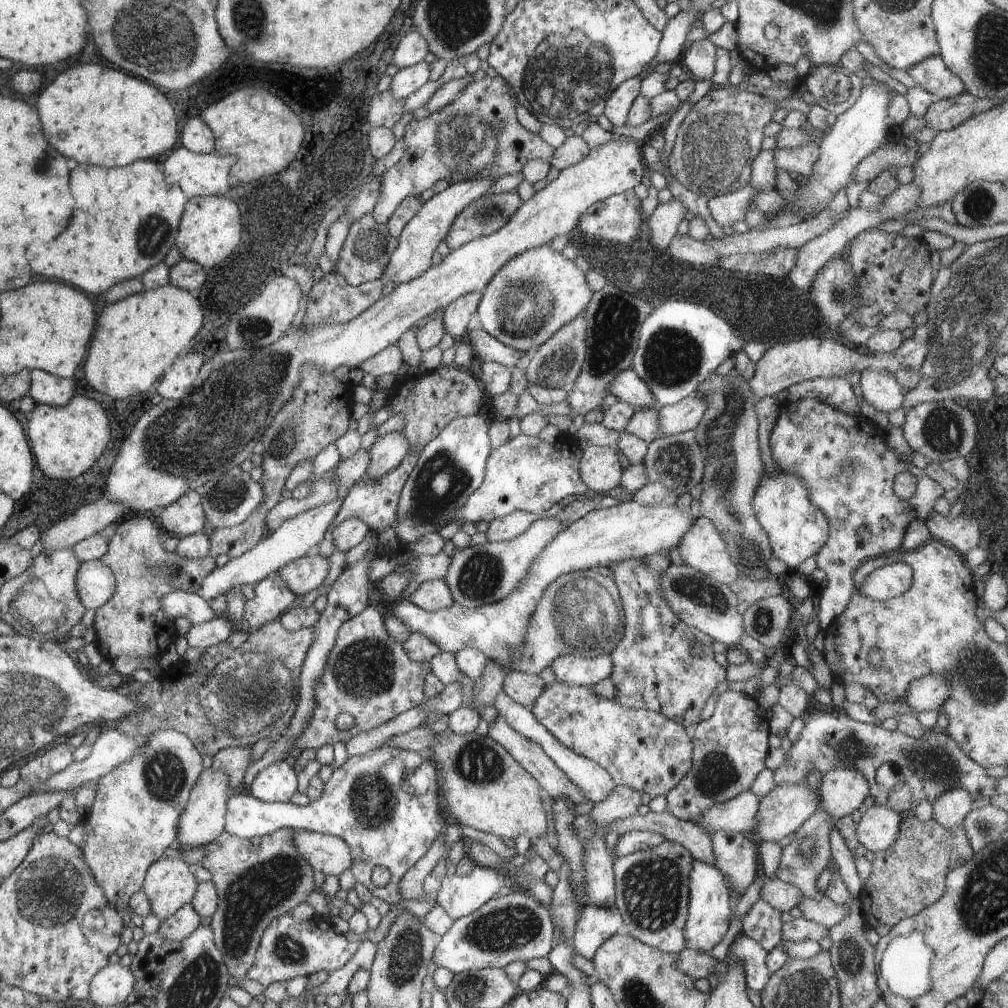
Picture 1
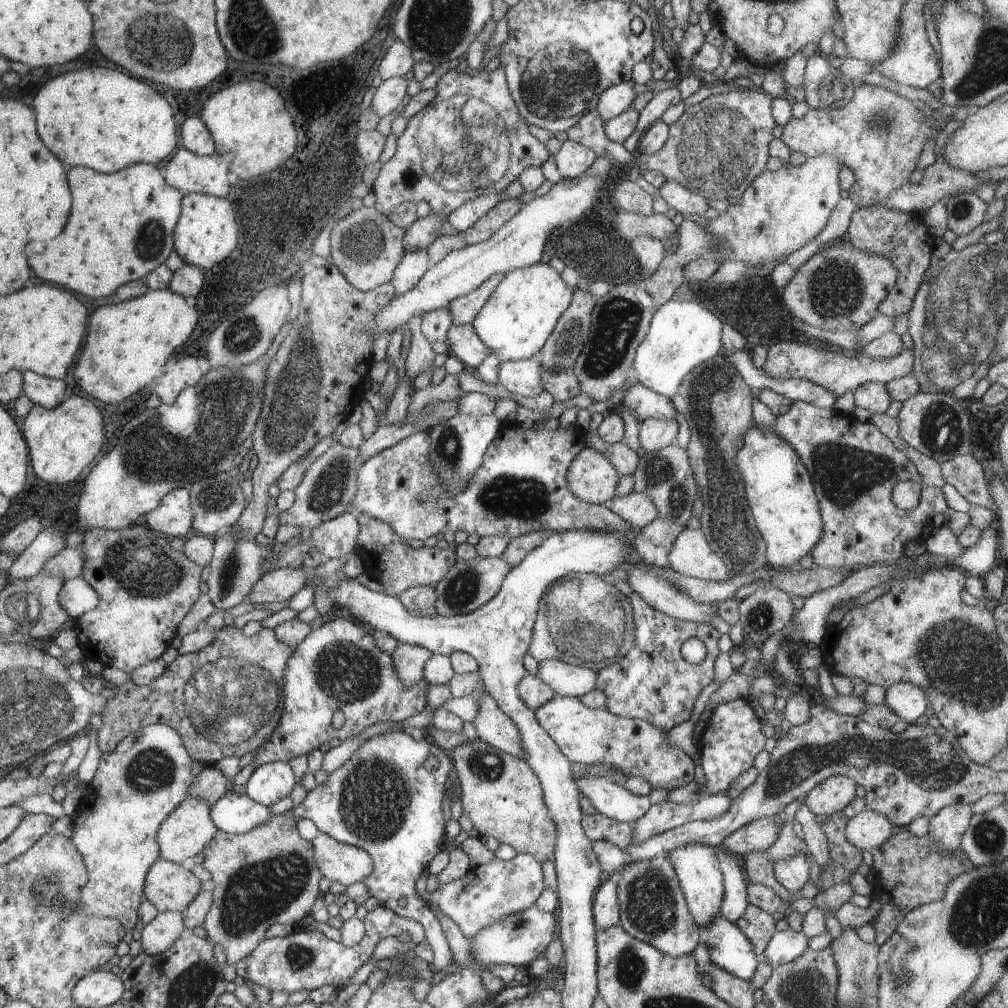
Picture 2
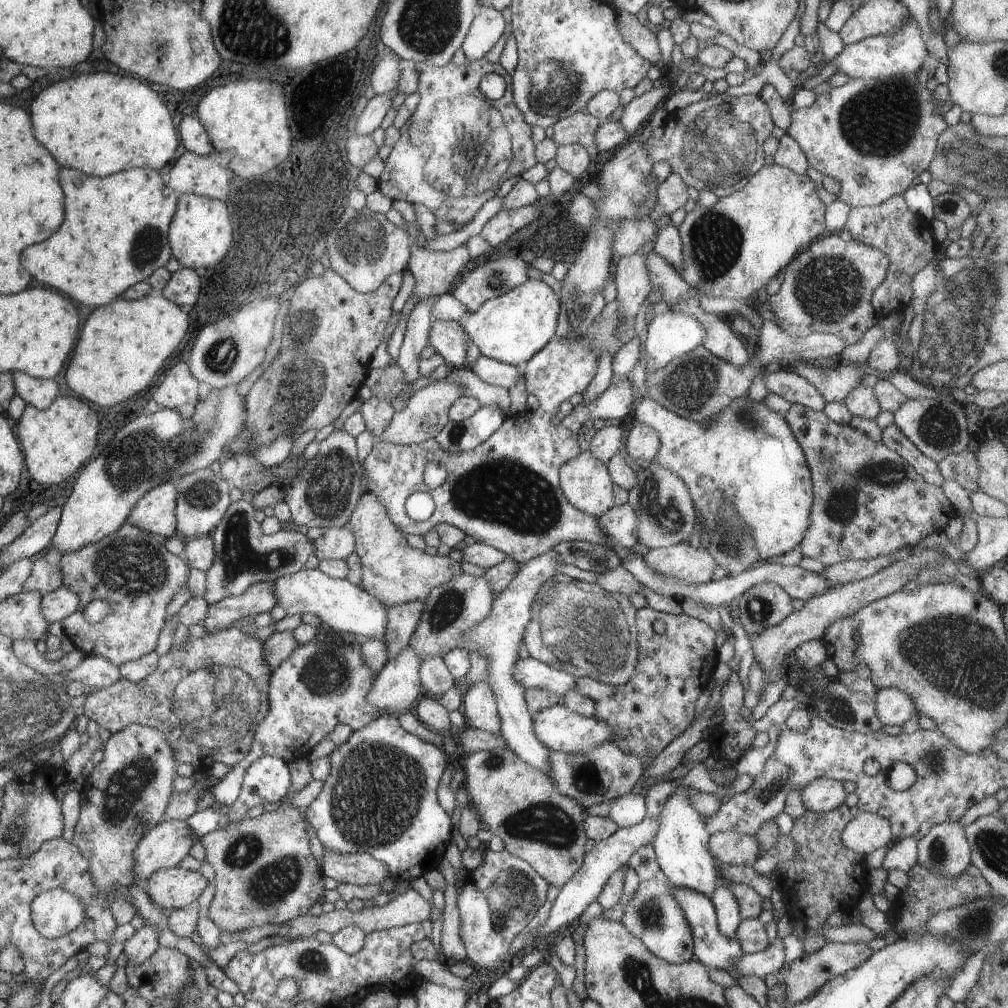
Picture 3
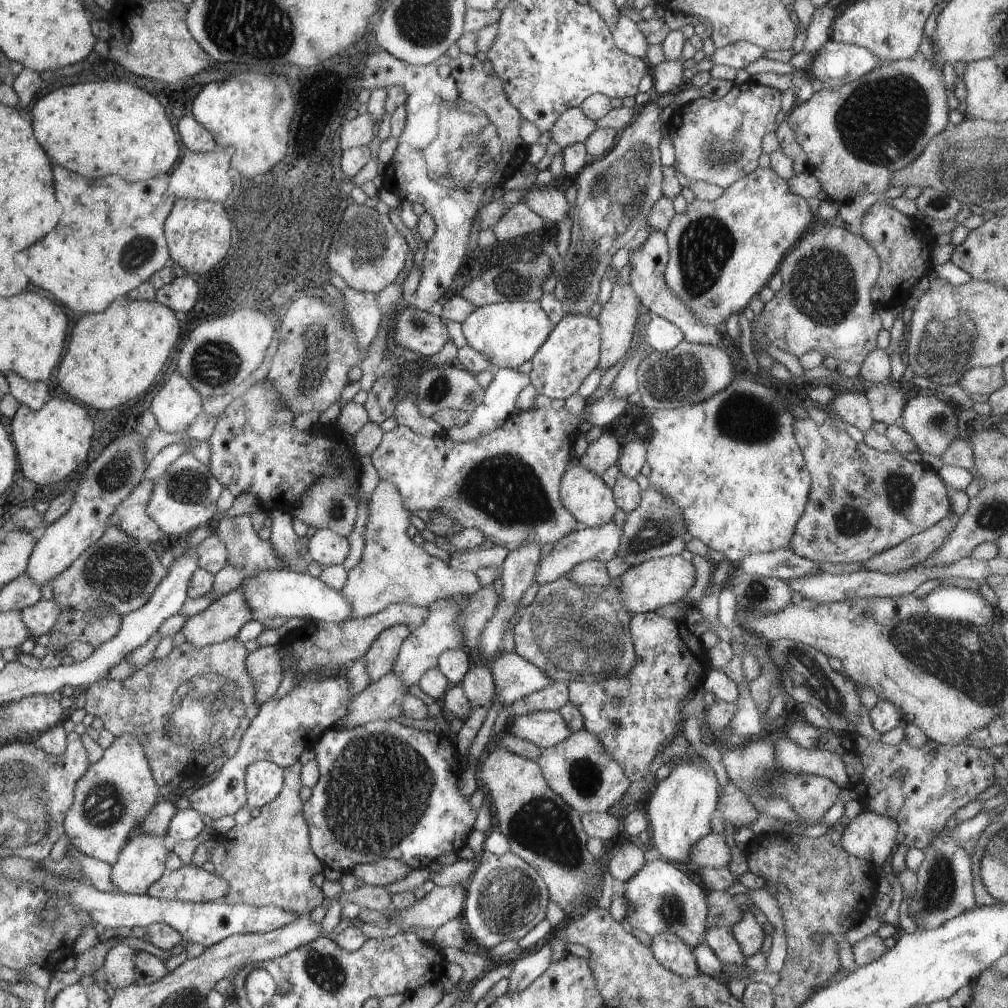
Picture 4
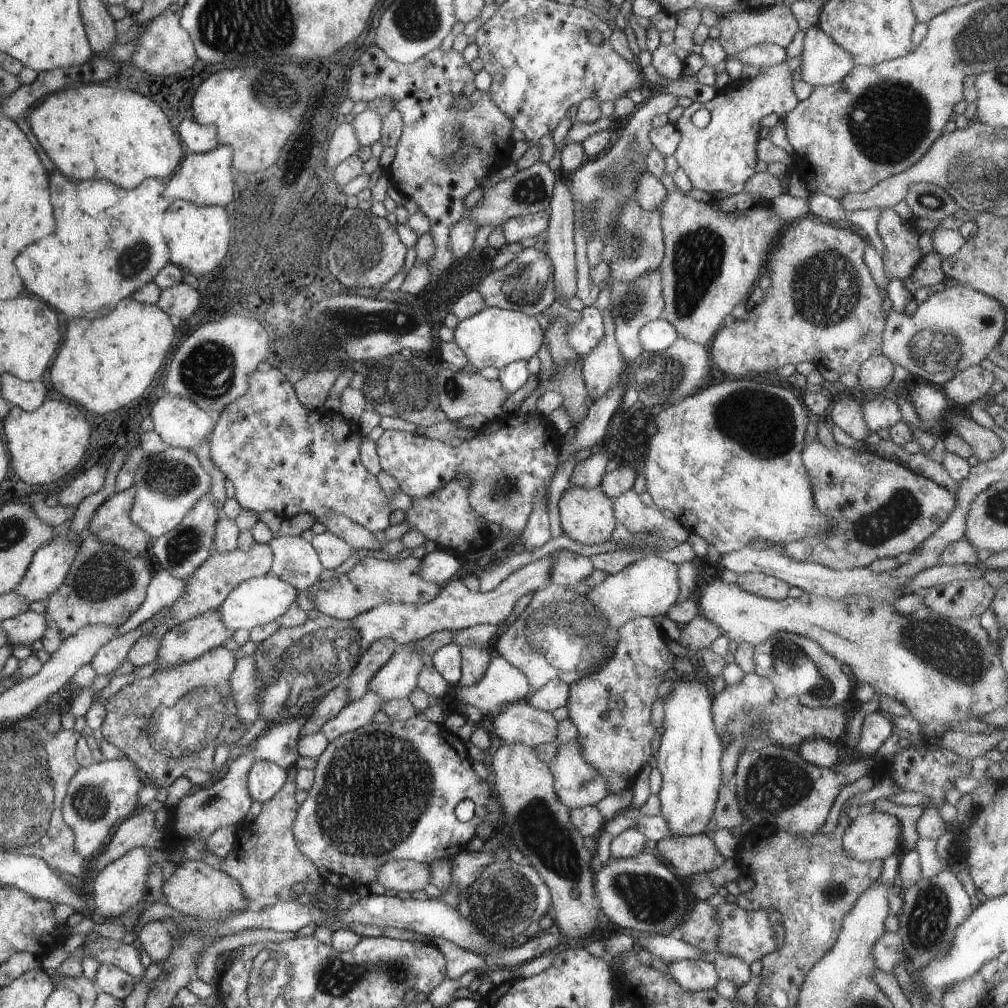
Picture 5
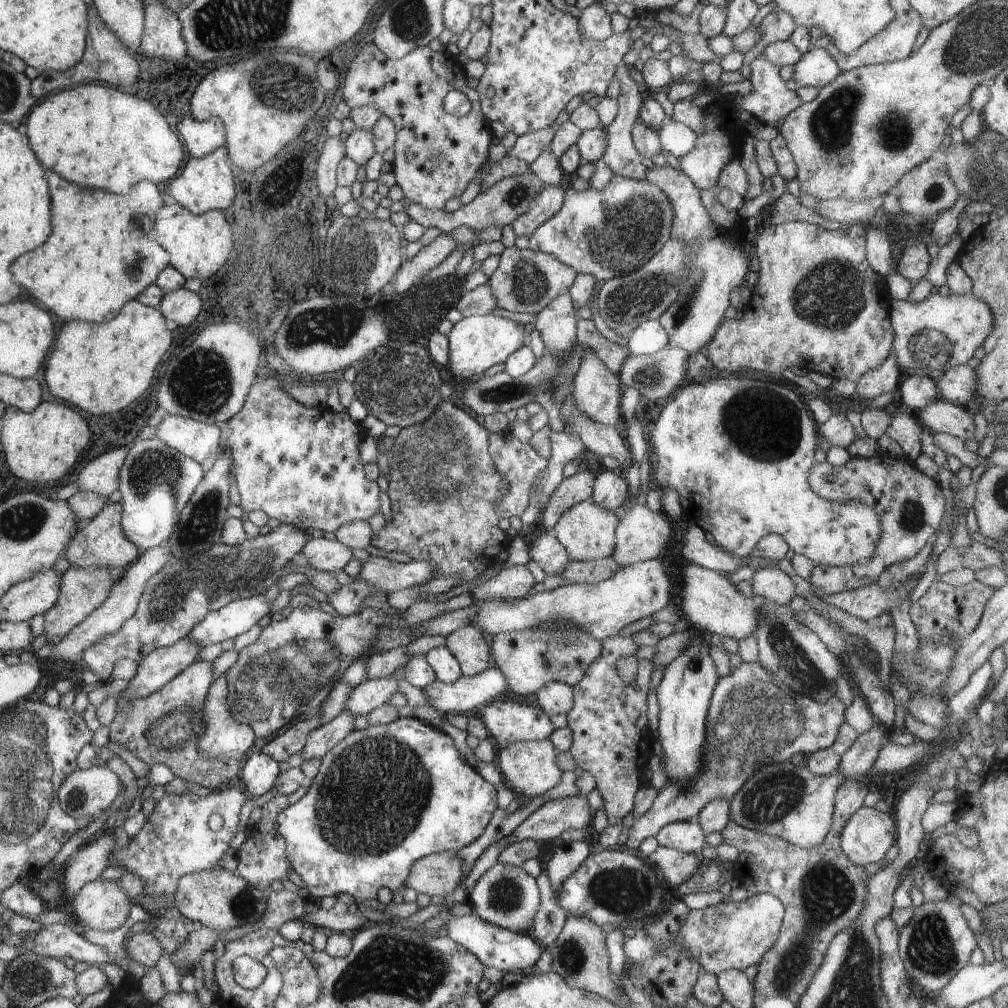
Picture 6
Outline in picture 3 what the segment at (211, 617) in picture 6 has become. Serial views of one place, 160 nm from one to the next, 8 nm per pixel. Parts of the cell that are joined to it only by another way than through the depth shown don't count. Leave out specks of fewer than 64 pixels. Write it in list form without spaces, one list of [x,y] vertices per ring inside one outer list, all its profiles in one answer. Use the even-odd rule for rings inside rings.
[[[303,569],[295,574],[284,576],[274,581],[279,596],[278,606],[286,610],[286,614],[314,614],[322,621],[323,627],[339,633],[350,632],[356,636],[366,636],[372,640],[383,640],[388,636],[389,607],[384,606],[374,595],[364,591],[362,587],[352,584],[346,578],[332,578],[319,569]]]

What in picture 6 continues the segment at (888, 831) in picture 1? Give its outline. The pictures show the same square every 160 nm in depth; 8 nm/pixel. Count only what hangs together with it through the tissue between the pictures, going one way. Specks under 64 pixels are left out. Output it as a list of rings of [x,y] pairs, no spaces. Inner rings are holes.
[[[860,808],[840,834],[844,855],[856,865],[880,862],[895,844],[895,822],[889,812]]]

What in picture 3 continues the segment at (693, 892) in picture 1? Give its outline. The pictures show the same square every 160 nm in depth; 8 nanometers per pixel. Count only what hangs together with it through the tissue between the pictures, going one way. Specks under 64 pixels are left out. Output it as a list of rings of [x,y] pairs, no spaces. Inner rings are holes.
[[[682,786],[666,802],[660,812],[660,830],[654,838],[652,847],[661,872],[668,878],[671,886],[688,888],[692,892],[711,898],[718,880],[718,862],[712,857],[709,848],[710,832],[704,824],[704,817],[690,802],[690,794],[695,790]]]

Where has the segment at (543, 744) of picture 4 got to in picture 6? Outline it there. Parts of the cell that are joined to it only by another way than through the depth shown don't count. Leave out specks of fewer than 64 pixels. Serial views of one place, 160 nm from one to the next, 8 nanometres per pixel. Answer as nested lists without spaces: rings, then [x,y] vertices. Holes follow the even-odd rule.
[[[508,699],[481,706],[477,716],[488,729],[490,739],[499,747],[519,741],[549,740],[555,730],[547,712]]]

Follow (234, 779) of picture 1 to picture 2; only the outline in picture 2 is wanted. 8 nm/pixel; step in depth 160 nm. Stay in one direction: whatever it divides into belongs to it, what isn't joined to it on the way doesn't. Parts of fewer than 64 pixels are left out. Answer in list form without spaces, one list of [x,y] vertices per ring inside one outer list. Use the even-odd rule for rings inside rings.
[[[218,764],[206,765],[194,778],[190,789],[190,795],[196,798],[207,799],[215,804],[230,788],[231,779],[221,773]]]

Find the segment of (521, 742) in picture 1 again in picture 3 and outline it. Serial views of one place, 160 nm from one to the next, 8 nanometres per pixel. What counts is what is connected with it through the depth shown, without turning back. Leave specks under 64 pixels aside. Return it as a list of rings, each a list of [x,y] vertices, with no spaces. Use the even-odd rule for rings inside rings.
[[[488,681],[472,684],[463,692],[461,711],[467,720],[466,724],[471,728],[503,736],[496,698]]]

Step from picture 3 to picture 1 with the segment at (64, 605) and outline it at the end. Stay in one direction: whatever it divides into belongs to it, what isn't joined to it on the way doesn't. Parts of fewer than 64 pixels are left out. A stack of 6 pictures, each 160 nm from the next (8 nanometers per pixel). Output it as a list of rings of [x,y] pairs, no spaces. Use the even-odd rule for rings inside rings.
[[[100,558],[83,562],[79,568],[77,586],[87,610],[98,610],[115,596],[115,571]]]

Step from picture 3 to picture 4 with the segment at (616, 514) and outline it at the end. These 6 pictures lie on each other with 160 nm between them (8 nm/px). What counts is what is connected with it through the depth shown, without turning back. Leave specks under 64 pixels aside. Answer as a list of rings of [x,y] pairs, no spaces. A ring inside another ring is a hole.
[[[612,523],[602,526],[602,528],[581,528],[578,531],[568,534],[566,538],[562,538],[556,546],[553,546],[552,552],[546,554],[542,560],[538,561],[534,582],[540,584],[548,584],[556,578],[564,577],[564,574],[570,572],[574,566],[588,560],[599,560],[600,562],[609,562],[616,557],[616,550],[620,548],[620,538],[622,538],[623,527]]]

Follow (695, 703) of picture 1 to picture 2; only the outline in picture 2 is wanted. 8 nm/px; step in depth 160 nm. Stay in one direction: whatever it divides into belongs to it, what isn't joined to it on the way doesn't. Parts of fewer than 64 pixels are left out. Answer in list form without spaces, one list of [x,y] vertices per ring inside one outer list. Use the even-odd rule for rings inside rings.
[[[632,590],[628,600],[633,612],[633,646],[620,658],[620,662],[614,662],[598,670],[596,688],[606,694],[606,698],[608,698],[606,700],[606,710],[608,712],[612,712],[617,716],[652,722],[652,724],[660,726],[661,730],[666,730],[666,733],[668,733],[672,728],[690,719],[696,699],[704,688],[714,682],[714,664],[721,652],[718,648],[721,634],[711,624],[698,624],[698,622],[686,620],[678,621],[660,613],[656,608],[648,606],[648,602],[644,602],[644,598],[640,594],[636,594],[634,590]],[[688,638],[698,638],[706,646],[708,654],[706,654],[704,662],[688,664],[682,658],[680,648]]]

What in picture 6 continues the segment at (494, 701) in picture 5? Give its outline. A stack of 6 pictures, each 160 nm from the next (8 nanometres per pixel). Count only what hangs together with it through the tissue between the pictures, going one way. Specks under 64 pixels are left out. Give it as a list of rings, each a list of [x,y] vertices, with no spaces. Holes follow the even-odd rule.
[[[494,667],[469,677],[462,676],[453,683],[443,683],[436,679],[422,690],[427,702],[441,714],[477,716],[481,706],[491,703],[494,698],[505,693],[506,688],[507,677]]]

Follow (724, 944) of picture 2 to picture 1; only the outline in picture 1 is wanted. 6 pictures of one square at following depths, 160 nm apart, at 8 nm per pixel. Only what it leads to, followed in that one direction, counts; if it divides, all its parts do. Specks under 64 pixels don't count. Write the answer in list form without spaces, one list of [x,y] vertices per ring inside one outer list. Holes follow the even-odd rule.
[[[742,936],[732,946],[732,954],[744,962],[748,989],[762,992],[771,976],[766,966],[766,958],[769,953],[752,938]]]

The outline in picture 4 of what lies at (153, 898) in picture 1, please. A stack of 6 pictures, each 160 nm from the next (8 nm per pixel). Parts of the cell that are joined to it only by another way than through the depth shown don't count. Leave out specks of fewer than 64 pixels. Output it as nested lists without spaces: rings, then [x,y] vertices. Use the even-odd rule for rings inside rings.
[[[190,863],[173,871],[166,869],[159,881],[147,891],[147,896],[166,901],[200,903],[218,901],[228,894],[229,889],[227,879]]]

